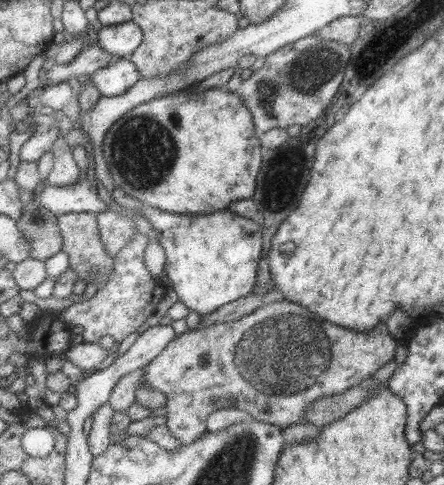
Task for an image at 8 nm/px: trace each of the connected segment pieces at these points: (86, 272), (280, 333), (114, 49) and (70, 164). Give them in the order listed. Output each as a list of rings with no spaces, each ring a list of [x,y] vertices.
[[[71,212],[60,217],[60,226],[65,236],[64,251],[71,257],[71,268],[78,274],[79,280],[84,280],[87,284],[97,283],[99,286],[106,284],[110,276],[114,273],[114,260],[108,252],[101,239],[97,215],[94,213]]]
[[[283,299],[282,301],[278,300],[264,304],[264,306],[258,306],[258,308],[254,309],[254,312],[238,320],[206,325],[200,329],[188,330],[182,334],[176,335],[176,338],[170,341],[170,343],[166,345],[166,348],[146,365],[146,374],[144,374],[143,380],[144,383],[148,383],[150,387],[158,389],[166,395],[168,402],[166,402],[166,407],[164,408],[168,409],[168,413],[166,414],[167,427],[174,438],[177,438],[181,443],[187,445],[192,444],[202,432],[206,431],[206,419],[208,416],[212,414],[212,412],[224,408],[244,410],[256,420],[272,423],[283,429],[286,428],[286,426],[292,426],[292,424],[304,424],[306,423],[306,419],[302,418],[304,418],[307,409],[314,400],[318,400],[318,398],[322,398],[322,396],[342,394],[342,392],[346,392],[348,388],[352,388],[352,386],[356,386],[356,384],[370,378],[378,368],[382,368],[384,364],[388,364],[388,362],[395,360],[394,354],[396,354],[398,344],[396,339],[390,335],[386,322],[378,323],[378,325],[376,325],[374,329],[370,329],[370,331],[355,331],[331,323],[323,319],[320,315],[296,303]]]
[[[134,21],[103,26],[98,34],[97,45],[102,50],[121,58],[128,58],[144,42],[141,25]]]
[[[60,138],[51,152],[56,158],[56,167],[49,179],[49,185],[68,187],[82,182],[82,168],[74,158],[74,147],[68,144],[66,138]]]

